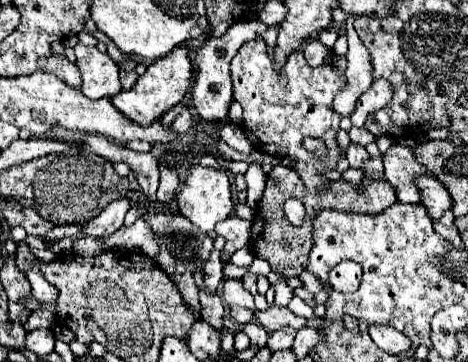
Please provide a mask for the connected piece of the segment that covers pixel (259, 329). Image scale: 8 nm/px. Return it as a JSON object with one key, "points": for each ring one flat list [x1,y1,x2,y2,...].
{"points":[[250,322,250,324,246,324,242,330,248,334,248,338,250,338,250,342,252,342,254,346,266,346,268,332,266,332,266,328,264,328,260,322]]}

